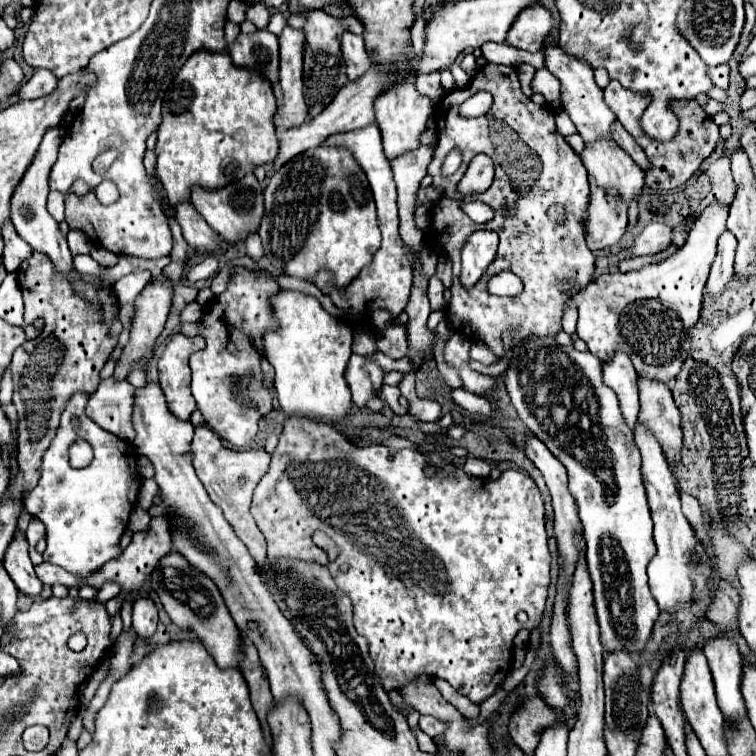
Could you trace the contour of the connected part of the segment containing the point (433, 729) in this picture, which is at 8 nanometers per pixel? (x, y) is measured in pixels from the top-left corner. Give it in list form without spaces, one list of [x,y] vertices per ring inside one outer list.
[[[421,715],[421,719],[419,719],[419,729],[421,729],[423,733],[427,733],[429,737],[439,737],[439,735],[445,731],[445,725],[443,725],[439,719],[431,717],[431,715]]]

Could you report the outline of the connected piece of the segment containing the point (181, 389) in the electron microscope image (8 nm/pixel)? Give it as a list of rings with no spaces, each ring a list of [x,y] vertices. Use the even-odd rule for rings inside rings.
[[[175,333],[169,343],[165,345],[165,351],[163,355],[159,357],[159,383],[163,387],[163,393],[165,393],[165,399],[167,399],[167,407],[169,411],[179,417],[179,419],[189,419],[191,413],[195,411],[195,399],[191,395],[191,371],[189,371],[189,355],[199,351],[199,349],[205,349],[205,339],[201,335],[196,337],[183,337],[179,333]]]

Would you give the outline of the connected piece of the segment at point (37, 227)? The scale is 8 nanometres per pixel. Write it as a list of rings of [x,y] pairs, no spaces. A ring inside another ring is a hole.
[[[53,127],[53,129],[49,129],[49,133],[45,133],[45,137],[43,137],[43,141],[41,141],[41,145],[39,145],[39,151],[37,151],[33,163],[29,165],[29,169],[25,171],[25,177],[21,179],[21,185],[19,185],[19,187],[15,189],[15,193],[13,193],[11,221],[13,221],[15,229],[17,229],[17,233],[21,235],[21,239],[25,239],[25,241],[33,247],[33,251],[45,253],[45,255],[51,259],[55,271],[57,271],[59,275],[63,275],[63,277],[69,281],[69,285],[73,285],[73,291],[75,291],[79,297],[83,297],[91,307],[101,309],[101,301],[99,301],[99,295],[97,295],[97,293],[99,293],[97,287],[91,285],[91,283],[87,283],[87,281],[83,281],[81,277],[77,277],[75,267],[73,267],[73,255],[71,255],[71,251],[69,251],[69,247],[67,247],[67,239],[61,235],[61,231],[59,231],[59,227],[57,227],[57,221],[47,213],[47,207],[45,207],[47,193],[49,193],[47,177],[49,177],[49,171],[51,171],[51,167],[53,167],[53,163],[55,163],[55,159],[57,159],[59,145],[61,145],[61,127]]]

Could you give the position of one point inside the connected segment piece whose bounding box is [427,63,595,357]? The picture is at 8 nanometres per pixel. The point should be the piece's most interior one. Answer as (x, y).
(544, 253)

